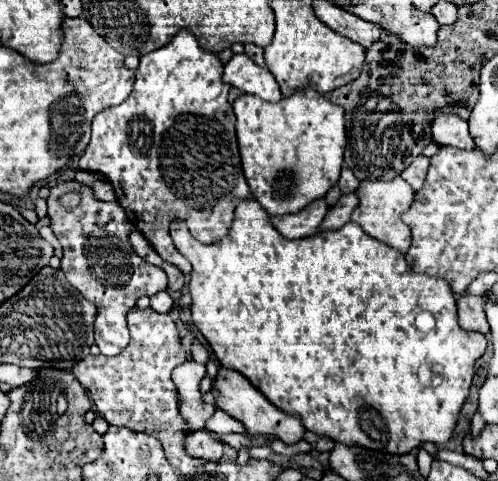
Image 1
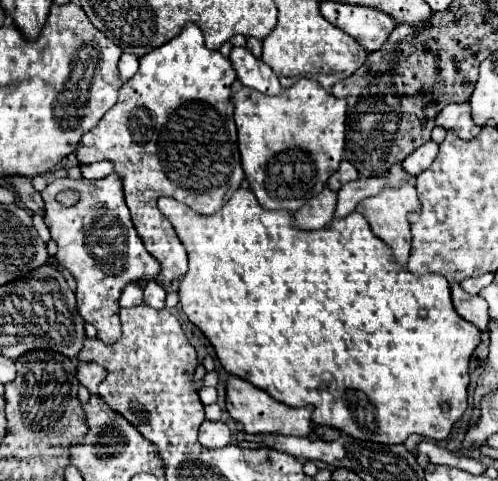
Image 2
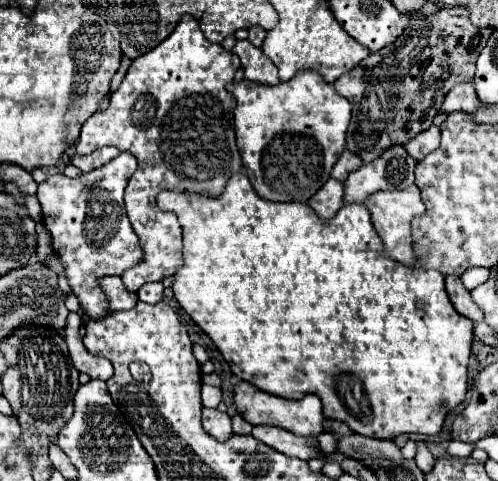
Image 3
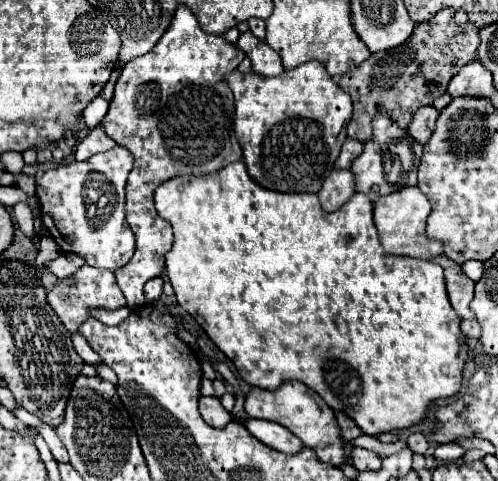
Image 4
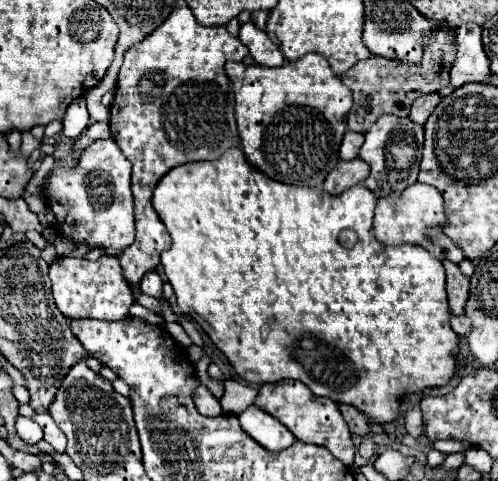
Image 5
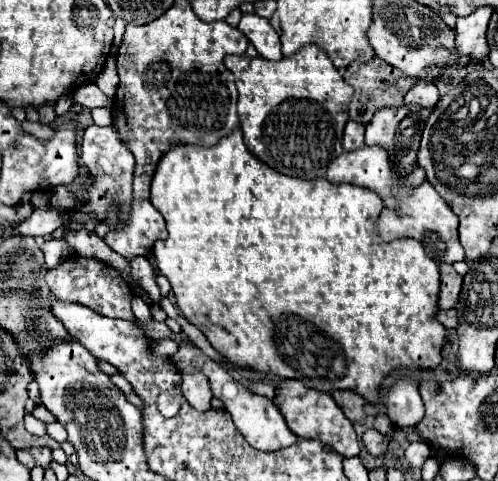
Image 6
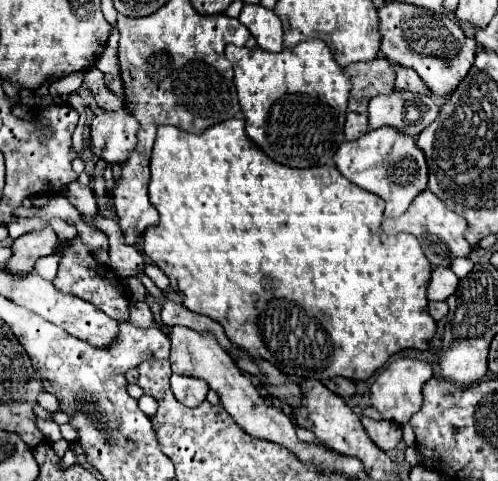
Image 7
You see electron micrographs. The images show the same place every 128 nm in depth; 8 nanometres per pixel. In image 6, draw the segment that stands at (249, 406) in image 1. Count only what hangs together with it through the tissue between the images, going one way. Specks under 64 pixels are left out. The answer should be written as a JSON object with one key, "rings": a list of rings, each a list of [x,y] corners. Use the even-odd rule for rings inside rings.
{"rings":[[[286,380],[278,386],[276,398],[274,398],[276,406],[280,408],[280,412],[284,414],[288,428],[300,436],[300,438],[316,438],[322,442],[328,442],[340,456],[358,456],[362,450],[362,444],[358,440],[358,434],[352,426],[352,422],[344,416],[344,412],[340,410],[340,406],[334,402],[334,398],[326,392],[314,390],[314,388],[306,388],[300,380]]]}

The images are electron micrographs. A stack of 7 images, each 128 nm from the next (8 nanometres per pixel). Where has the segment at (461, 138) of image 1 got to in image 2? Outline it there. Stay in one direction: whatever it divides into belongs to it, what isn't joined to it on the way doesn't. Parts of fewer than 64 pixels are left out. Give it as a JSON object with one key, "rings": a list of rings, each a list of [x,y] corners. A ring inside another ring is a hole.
{"rings":[[[468,102],[446,104],[442,108],[442,112],[436,116],[436,124],[446,128],[446,130],[458,132],[458,136],[464,138],[464,140],[470,140],[470,138],[478,136],[480,130],[482,130],[478,124],[474,124]]]}

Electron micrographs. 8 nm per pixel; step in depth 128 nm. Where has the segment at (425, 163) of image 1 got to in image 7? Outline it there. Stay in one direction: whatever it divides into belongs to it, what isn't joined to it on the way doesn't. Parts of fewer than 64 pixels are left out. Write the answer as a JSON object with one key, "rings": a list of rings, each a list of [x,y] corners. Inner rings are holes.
{"rings":[[[392,62],[392,68],[394,68],[394,74],[396,74],[394,86],[398,90],[412,90],[412,92],[420,92],[420,94],[430,94],[426,90],[426,84],[420,80],[420,76],[412,68],[406,68],[406,66],[394,64],[394,62]]]}

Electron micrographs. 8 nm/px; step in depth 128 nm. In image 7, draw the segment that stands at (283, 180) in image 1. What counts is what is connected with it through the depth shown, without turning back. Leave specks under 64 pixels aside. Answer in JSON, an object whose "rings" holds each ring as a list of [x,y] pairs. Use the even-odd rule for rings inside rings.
{"rings":[[[306,40],[296,44],[294,48],[284,48],[282,52],[268,52],[262,48],[228,44],[224,52],[234,66],[234,84],[246,120],[246,134],[250,136],[250,140],[256,146],[260,146],[272,160],[292,168],[330,164],[336,148],[344,142],[350,80],[342,74],[342,68],[336,64],[326,42]]]}

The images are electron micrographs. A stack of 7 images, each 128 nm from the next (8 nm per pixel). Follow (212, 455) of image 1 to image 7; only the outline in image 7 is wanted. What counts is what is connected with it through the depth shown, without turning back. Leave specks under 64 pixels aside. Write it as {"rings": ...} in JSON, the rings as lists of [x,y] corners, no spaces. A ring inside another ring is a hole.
{"rings":[[[180,374],[170,376],[170,386],[172,386],[172,392],[174,392],[176,400],[182,402],[184,406],[190,406],[190,408],[204,402],[206,392],[210,390],[204,380],[190,378],[190,376],[180,376]]]}

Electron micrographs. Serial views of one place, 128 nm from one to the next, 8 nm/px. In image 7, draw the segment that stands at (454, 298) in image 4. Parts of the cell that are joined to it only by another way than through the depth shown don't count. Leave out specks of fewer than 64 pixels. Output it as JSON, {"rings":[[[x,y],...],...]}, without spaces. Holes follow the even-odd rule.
{"rings":[[[434,268],[426,286],[428,300],[446,300],[458,286],[458,278],[450,268]]]}

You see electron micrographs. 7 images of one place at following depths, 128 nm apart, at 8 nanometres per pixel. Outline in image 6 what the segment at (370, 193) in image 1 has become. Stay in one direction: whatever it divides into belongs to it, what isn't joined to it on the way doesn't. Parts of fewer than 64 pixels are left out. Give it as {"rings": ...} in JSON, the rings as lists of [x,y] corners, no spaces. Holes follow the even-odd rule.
{"rings":[[[424,182],[424,184],[420,184],[420,188],[414,188],[412,192],[408,192],[408,196],[404,196],[404,200],[400,200],[398,210],[384,208],[376,222],[376,230],[380,232],[384,242],[392,242],[398,238],[416,238],[418,242],[422,242],[426,254],[432,260],[436,260],[438,264],[440,262],[452,264],[452,262],[464,260],[464,250],[458,242],[458,216],[440,198],[440,194],[434,192],[434,188],[428,182]]]}

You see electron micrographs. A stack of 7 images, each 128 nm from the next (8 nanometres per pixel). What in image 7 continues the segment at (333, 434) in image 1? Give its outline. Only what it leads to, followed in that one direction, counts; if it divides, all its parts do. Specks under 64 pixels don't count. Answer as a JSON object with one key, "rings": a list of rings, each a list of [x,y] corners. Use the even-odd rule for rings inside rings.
{"rings":[[[230,118],[220,124],[206,128],[200,134],[184,132],[176,126],[162,126],[156,134],[154,152],[150,158],[150,184],[148,184],[150,204],[158,210],[160,220],[152,228],[146,228],[142,234],[142,250],[144,254],[162,268],[162,272],[170,278],[172,288],[182,296],[182,304],[198,314],[206,314],[230,336],[234,344],[240,348],[248,348],[252,356],[264,356],[280,368],[282,372],[296,374],[302,378],[332,378],[344,376],[354,380],[370,378],[384,362],[402,348],[420,348],[426,350],[430,338],[436,332],[436,322],[428,314],[428,298],[426,284],[432,272],[430,262],[424,258],[422,248],[418,246],[416,236],[412,234],[396,234],[386,236],[380,228],[384,200],[372,192],[362,190],[360,186],[346,180],[340,170],[334,166],[314,166],[314,168],[290,168],[272,162],[270,156],[260,152],[260,148],[246,136],[244,118]]]}

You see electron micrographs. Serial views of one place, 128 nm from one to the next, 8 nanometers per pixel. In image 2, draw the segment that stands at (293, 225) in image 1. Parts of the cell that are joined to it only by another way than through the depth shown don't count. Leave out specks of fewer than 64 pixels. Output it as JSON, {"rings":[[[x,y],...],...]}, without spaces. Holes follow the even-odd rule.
{"rings":[[[324,188],[318,196],[308,200],[308,204],[304,204],[304,208],[294,212],[296,226],[300,226],[304,230],[324,228],[334,218],[336,202],[338,202],[336,192],[330,190],[330,188]]]}

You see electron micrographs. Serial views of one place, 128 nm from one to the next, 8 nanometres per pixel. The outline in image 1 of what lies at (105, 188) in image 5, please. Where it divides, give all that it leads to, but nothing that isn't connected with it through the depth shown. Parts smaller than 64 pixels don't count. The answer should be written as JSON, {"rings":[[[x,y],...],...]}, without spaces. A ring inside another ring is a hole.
{"rings":[[[76,180],[60,182],[50,188],[48,196],[48,216],[50,228],[54,230],[56,238],[64,248],[62,256],[62,272],[66,274],[68,282],[96,306],[96,320],[94,320],[94,338],[104,356],[116,356],[128,346],[128,326],[126,314],[136,304],[140,296],[152,296],[160,290],[166,290],[166,272],[142,256],[130,244],[132,224],[126,218],[124,208],[112,202],[100,202],[94,196],[94,190],[88,184],[80,184]],[[68,190],[80,190],[82,202],[78,208],[62,208],[58,198]]]}

